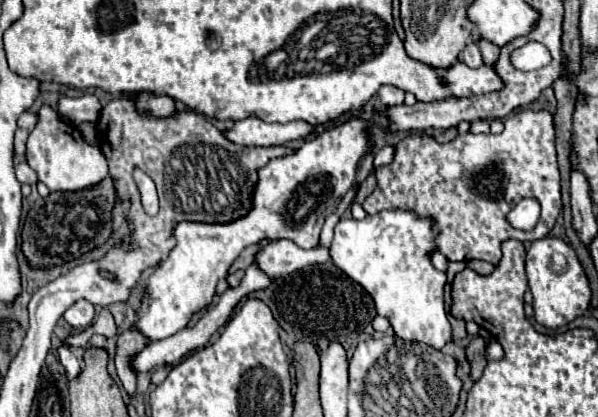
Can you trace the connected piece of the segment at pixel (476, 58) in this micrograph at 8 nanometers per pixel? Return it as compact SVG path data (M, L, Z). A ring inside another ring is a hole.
M469 42L461 54L461 62L465 62L467 66L471 68L479 68L483 66L483 58L481 58L481 52L479 52L479 46L475 42Z

